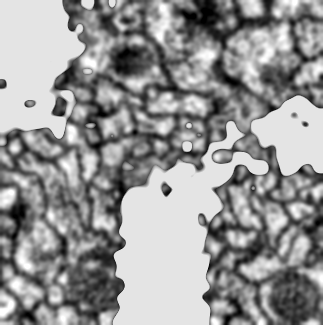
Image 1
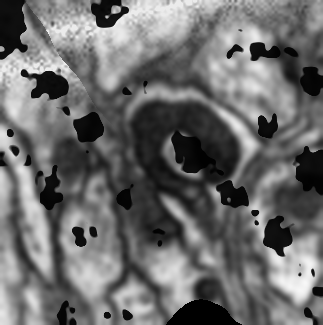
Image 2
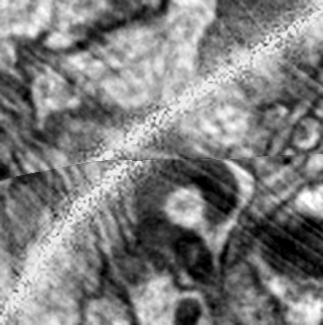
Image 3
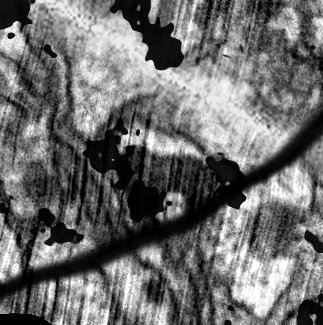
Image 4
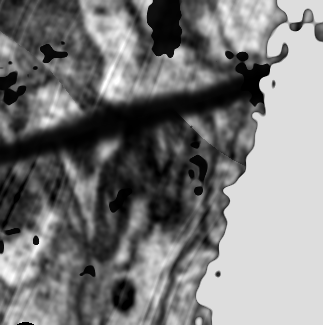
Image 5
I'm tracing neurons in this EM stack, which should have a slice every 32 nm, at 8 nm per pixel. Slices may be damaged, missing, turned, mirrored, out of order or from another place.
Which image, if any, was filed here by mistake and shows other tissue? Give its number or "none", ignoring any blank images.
1

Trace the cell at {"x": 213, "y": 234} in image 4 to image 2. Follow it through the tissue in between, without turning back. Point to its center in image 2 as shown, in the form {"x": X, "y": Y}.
{"x": 291, "y": 266}

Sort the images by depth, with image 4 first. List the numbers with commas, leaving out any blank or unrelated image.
4, 2, 5, 3

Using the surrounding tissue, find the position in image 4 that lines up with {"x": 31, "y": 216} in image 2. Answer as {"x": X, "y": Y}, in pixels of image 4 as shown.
{"x": 0, "y": 241}

